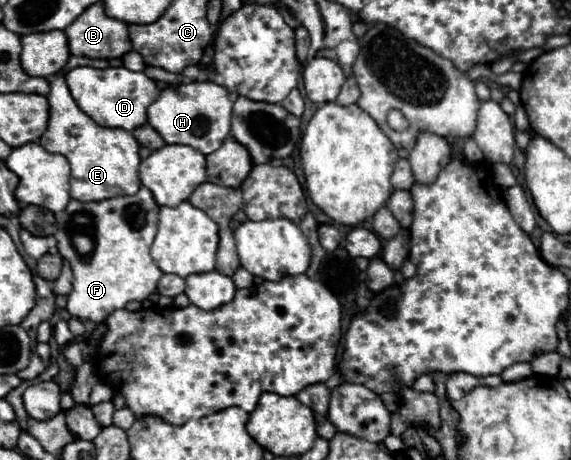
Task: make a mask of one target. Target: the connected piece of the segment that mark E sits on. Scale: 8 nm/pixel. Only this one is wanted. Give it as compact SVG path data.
M59 72L51 80L49 100L49 124L39 144L51 152L61 154L71 164L71 198L79 202L97 202L115 196L129 196L141 188L139 182L139 144L131 132L123 128L103 128L91 120L73 100L65 74Z

